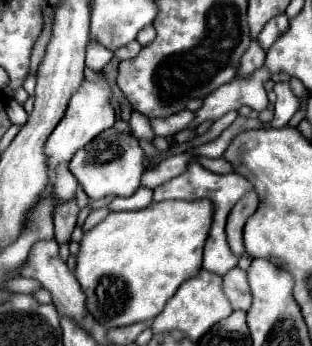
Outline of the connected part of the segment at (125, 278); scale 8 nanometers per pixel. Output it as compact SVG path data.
M164 200L136 212L110 212L98 226L84 234L76 258L76 278L88 296L90 314L106 328L128 326L156 318L176 290L200 272L202 250L210 234L212 216L214 206L210 200Z

